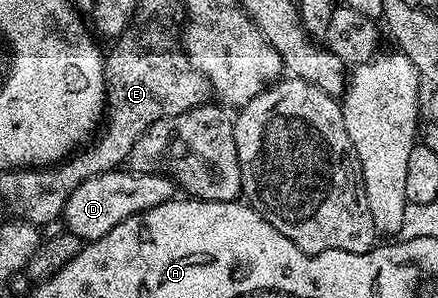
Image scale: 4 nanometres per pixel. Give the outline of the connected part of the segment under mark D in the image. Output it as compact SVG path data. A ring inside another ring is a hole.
M130 168L110 170L101 176L93 176L93 180L85 180L69 196L61 215L61 222L66 233L77 236L84 243L96 242L105 236L121 220L129 220L134 214L145 212L149 208L157 208L157 204L165 204L176 197L177 187L171 179L160 174L142 174Z

